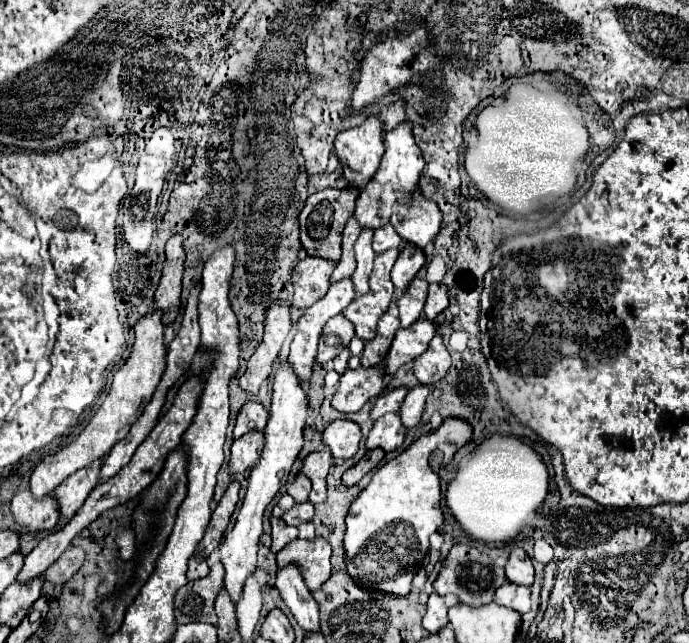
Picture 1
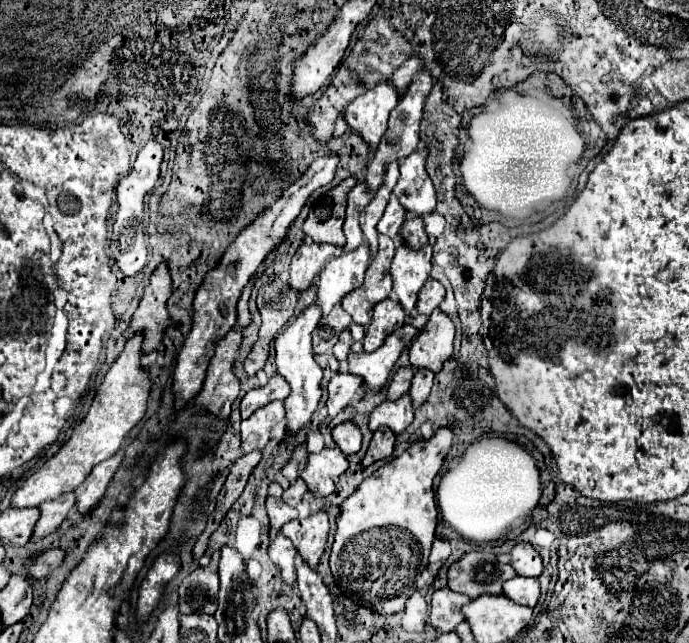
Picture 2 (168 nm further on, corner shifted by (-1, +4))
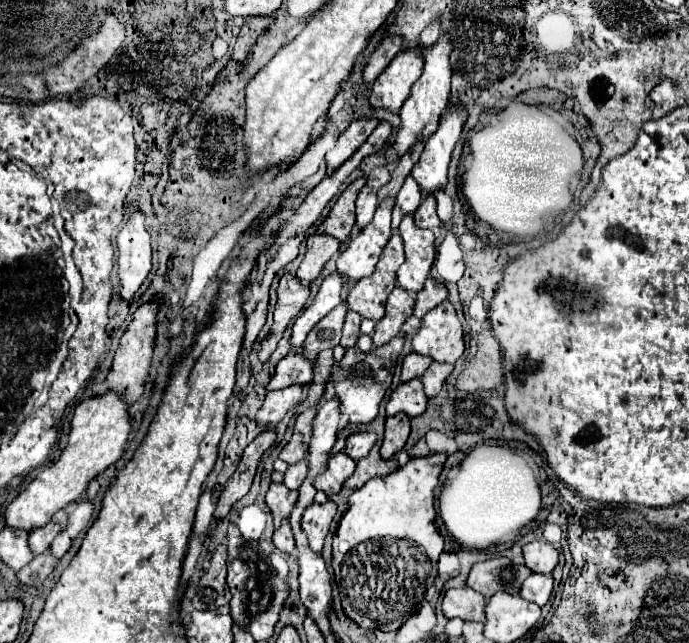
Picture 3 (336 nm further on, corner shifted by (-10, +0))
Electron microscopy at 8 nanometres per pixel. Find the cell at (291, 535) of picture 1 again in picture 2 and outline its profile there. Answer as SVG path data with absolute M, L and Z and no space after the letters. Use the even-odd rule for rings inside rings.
M267 496L265 500L267 504L267 514L269 514L269 520L271 520L271 530L269 530L269 536L277 536L277 532L281 530L281 526L289 520L295 520L297 518L297 510L289 504L283 502L283 498L273 498L273 496Z

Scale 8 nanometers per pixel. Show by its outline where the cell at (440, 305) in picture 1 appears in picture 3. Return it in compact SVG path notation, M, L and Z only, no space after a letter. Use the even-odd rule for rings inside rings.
M428 278L426 280L426 286L422 292L418 292L416 296L416 304L414 304L414 316L422 318L426 316L430 310L434 310L440 302L444 302L448 298L448 290L442 282L434 280L434 278Z

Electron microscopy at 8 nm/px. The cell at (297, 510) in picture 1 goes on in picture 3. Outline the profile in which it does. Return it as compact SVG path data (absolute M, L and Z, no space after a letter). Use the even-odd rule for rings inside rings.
M304 462L296 464L296 466L290 466L288 472L284 474L284 484L290 488L290 490L298 490L302 480L306 478L306 472L308 472L308 466Z

